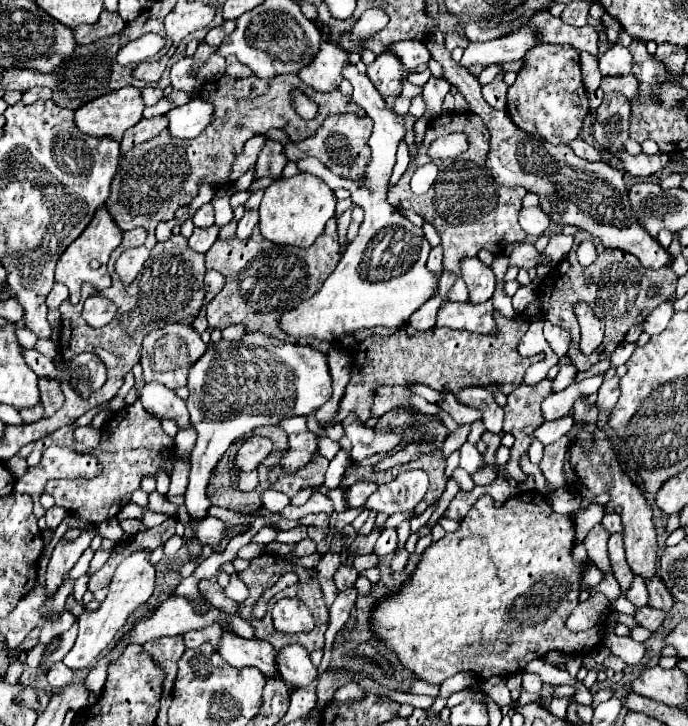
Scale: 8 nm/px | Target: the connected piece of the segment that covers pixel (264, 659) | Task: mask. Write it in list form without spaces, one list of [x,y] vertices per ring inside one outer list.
[[[230,631],[222,635],[222,645],[220,645],[220,655],[234,667],[256,667],[260,669],[266,677],[276,677],[278,667],[276,667],[276,651],[270,643],[266,641],[250,641],[242,639]]]

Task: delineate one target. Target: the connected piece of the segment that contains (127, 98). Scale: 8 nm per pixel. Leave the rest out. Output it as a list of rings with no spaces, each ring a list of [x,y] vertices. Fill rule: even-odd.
[[[124,87],[80,107],[74,113],[74,121],[82,133],[122,141],[124,131],[142,119],[144,107],[140,89]]]

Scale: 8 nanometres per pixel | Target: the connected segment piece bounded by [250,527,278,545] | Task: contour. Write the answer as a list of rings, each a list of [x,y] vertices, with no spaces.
[[[264,527],[264,529],[260,529],[254,537],[252,537],[252,541],[250,543],[262,543],[262,545],[266,545],[266,543],[270,543],[274,537],[276,537],[276,529],[270,529],[270,527]]]

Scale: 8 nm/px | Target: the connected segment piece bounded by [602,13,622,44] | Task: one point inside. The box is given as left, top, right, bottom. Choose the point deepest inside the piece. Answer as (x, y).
(611, 25)

